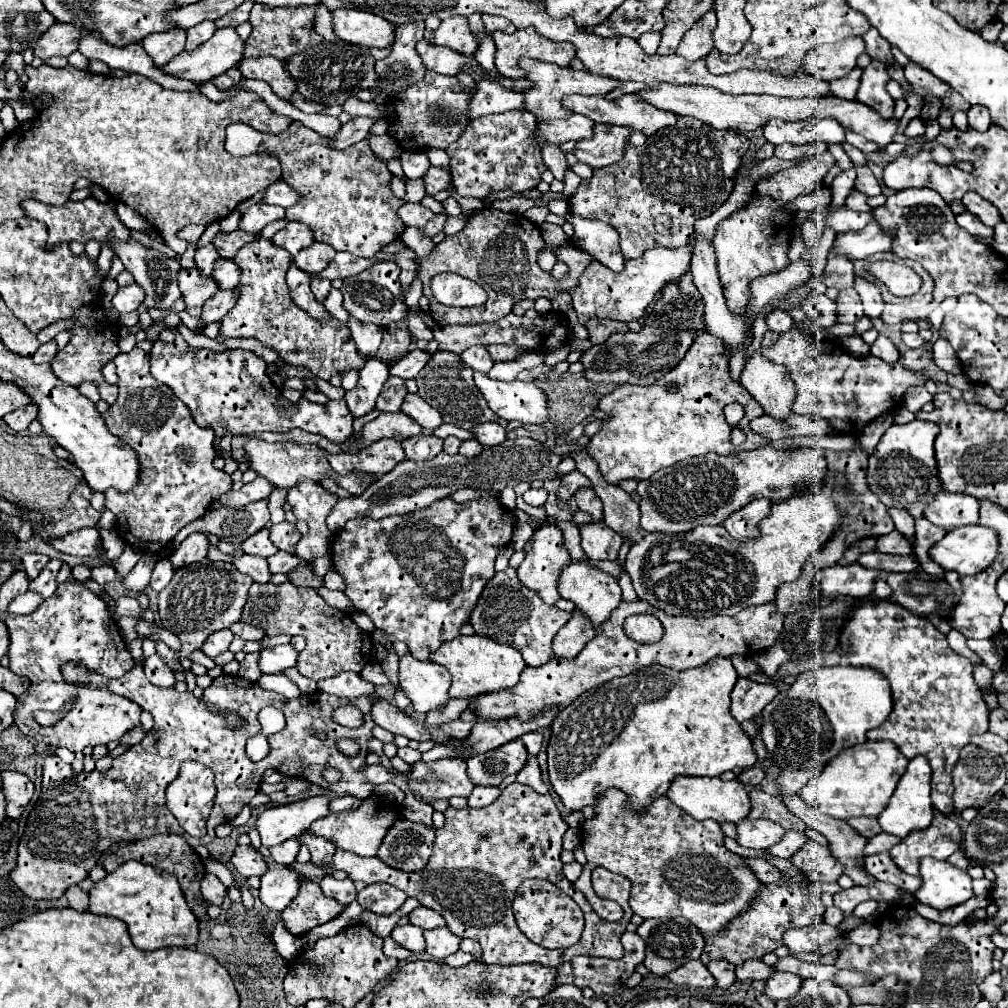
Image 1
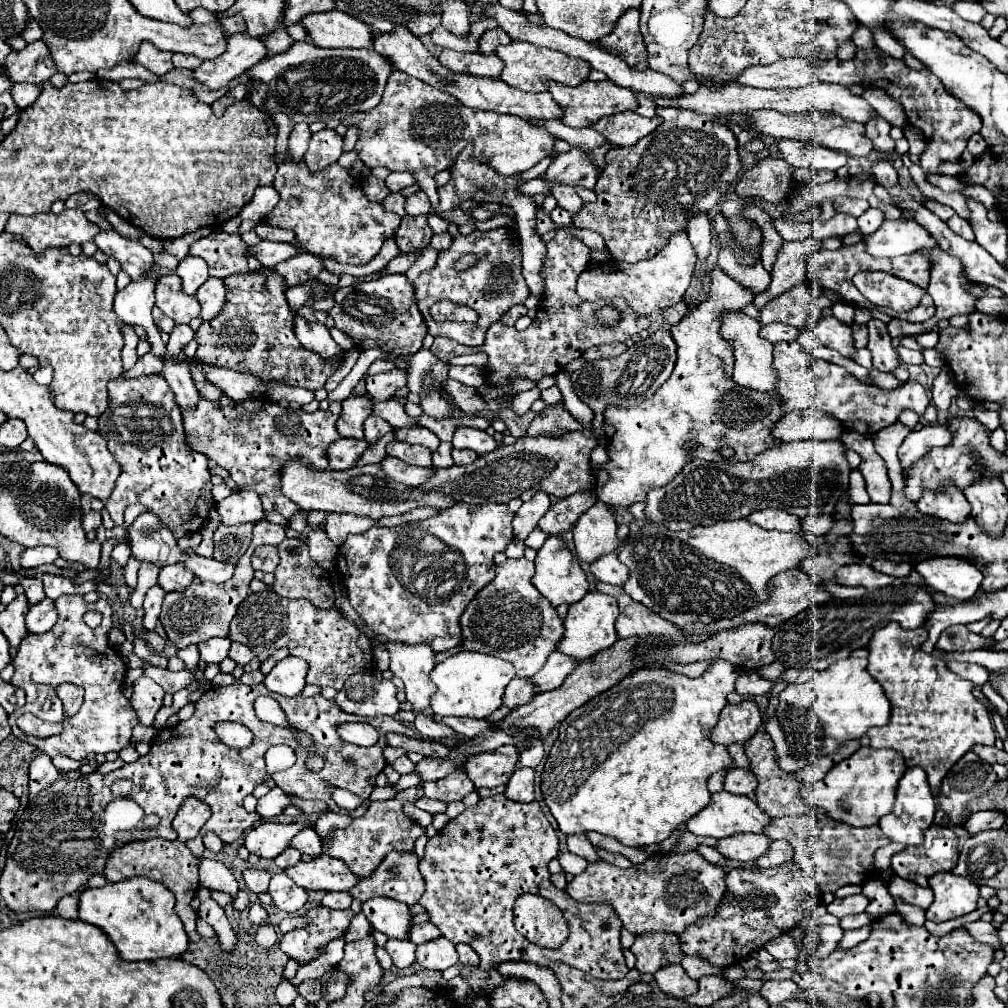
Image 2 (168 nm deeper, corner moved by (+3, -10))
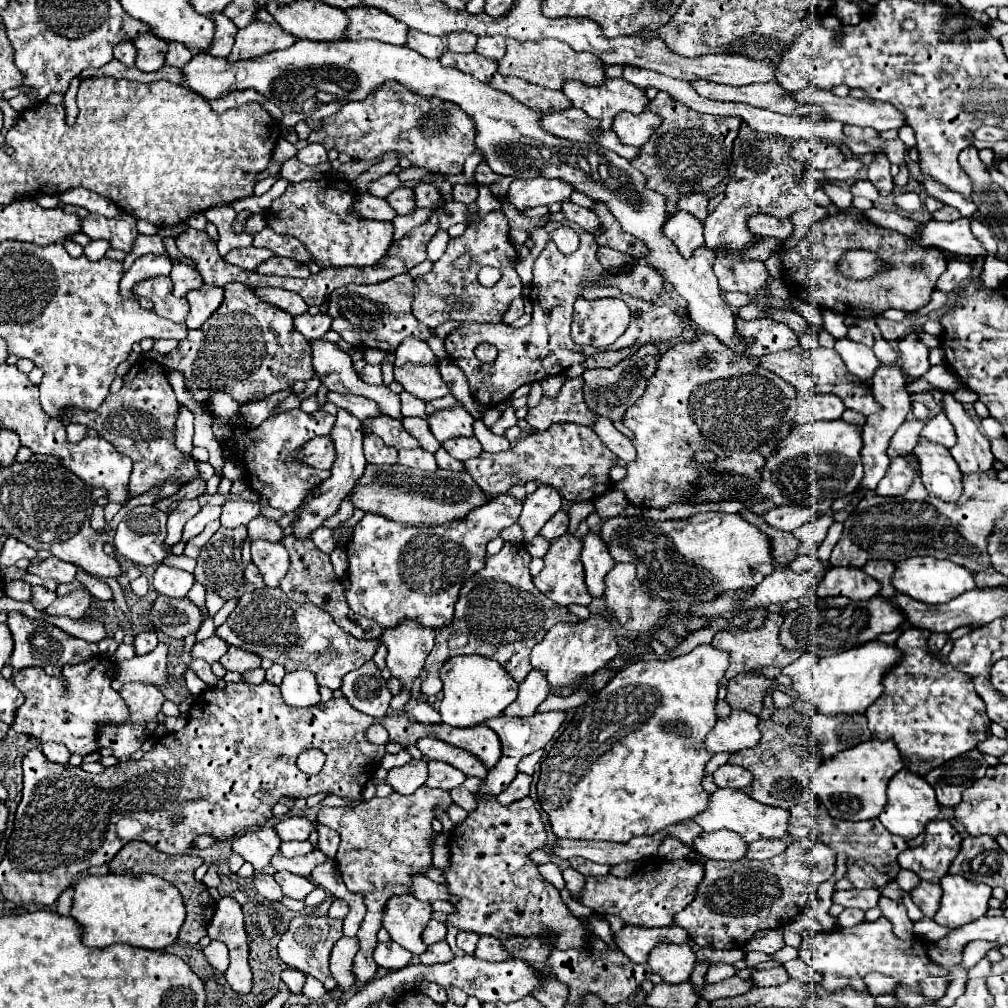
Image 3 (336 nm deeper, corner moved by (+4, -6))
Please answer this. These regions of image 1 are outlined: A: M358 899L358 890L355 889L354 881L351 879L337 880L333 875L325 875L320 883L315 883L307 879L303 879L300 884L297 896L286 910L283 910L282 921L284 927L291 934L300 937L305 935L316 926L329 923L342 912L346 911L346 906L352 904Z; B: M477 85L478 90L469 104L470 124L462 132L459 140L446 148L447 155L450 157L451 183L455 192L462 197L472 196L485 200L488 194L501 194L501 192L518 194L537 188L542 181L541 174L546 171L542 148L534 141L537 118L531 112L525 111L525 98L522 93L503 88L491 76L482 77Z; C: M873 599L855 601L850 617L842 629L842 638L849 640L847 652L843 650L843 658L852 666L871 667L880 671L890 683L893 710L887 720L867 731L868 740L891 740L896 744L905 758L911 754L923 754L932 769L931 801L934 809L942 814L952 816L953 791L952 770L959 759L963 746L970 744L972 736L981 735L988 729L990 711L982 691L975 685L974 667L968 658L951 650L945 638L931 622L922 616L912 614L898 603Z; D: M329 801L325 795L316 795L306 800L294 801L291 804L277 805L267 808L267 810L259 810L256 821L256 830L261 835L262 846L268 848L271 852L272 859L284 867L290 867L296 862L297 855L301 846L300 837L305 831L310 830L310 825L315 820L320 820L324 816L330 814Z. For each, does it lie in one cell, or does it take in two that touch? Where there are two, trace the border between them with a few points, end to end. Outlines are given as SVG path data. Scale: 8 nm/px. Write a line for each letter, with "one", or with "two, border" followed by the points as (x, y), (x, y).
A: two, border (320, 883), (320, 889), (327, 896), (332, 897), (345, 906)
B: two, border (523, 109), (480, 115), (471, 119)
C: one
D: two, border (299, 837), (295, 836), (285, 839), (268, 848)

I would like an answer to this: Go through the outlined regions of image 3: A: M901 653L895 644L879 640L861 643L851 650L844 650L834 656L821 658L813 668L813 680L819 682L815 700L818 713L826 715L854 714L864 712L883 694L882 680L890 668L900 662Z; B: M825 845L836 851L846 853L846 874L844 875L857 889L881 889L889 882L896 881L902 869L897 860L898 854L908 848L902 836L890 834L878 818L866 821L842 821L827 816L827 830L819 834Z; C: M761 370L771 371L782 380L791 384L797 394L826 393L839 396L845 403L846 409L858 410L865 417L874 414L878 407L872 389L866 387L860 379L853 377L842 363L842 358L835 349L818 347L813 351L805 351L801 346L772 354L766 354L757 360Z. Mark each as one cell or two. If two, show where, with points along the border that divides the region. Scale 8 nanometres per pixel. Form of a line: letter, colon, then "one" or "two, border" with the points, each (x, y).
A: one
B: one
C: one

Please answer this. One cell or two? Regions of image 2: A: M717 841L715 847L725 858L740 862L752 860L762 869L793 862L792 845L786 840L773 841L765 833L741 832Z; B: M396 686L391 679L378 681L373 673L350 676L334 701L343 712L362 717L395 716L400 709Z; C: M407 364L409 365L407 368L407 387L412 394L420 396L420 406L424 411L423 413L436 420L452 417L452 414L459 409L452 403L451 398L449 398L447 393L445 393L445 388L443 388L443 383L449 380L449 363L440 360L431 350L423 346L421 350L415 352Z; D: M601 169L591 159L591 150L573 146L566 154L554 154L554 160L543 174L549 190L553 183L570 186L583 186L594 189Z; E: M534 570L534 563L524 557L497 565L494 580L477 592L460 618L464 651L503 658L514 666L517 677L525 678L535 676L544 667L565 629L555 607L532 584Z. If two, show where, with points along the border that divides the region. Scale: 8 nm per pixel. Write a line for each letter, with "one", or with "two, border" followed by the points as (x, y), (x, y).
A: two, border (773, 841), (765, 851), (754, 860)
B: one
C: one
D: one
E: one

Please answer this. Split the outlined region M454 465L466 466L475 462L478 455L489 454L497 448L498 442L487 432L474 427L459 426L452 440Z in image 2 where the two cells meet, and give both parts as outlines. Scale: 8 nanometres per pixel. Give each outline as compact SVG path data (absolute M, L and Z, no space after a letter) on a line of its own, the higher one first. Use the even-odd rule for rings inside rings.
M464 425L456 429L451 443L453 449L474 450L480 456L489 454L498 446L498 442L492 436L489 436L487 432Z
M453 449L451 455L454 460L454 465L466 466L475 462L479 454L469 449Z

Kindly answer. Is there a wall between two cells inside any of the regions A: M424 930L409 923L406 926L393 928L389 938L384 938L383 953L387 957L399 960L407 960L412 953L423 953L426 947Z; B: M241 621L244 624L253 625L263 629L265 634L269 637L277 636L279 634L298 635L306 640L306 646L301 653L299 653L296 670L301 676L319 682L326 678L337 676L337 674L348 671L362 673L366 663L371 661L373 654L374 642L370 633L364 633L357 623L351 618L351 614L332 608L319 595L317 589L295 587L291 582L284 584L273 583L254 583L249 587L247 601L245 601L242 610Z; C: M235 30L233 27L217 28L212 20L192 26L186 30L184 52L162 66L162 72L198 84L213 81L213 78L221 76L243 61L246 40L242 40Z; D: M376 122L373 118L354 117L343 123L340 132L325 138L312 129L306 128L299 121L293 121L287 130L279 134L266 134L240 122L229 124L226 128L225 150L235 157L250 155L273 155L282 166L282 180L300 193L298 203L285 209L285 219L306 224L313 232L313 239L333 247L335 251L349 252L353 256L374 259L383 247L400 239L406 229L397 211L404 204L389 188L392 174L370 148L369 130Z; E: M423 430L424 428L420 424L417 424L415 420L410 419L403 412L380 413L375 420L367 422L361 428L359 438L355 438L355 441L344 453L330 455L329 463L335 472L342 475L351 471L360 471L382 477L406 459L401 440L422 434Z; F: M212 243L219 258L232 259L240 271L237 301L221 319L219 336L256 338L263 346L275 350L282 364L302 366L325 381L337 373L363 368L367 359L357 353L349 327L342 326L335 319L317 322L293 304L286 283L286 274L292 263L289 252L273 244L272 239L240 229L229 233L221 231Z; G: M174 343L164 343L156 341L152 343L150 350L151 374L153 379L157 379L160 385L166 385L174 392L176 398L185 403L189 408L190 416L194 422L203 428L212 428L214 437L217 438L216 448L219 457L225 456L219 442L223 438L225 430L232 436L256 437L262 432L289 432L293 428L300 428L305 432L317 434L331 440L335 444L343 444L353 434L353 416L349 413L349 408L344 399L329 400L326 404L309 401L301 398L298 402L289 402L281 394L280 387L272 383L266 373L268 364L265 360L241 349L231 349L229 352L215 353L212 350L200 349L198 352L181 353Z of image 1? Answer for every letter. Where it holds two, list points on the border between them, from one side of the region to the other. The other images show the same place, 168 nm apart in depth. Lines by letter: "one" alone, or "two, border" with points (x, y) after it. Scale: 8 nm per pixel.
A: two, border (389, 937), (400, 945), (411, 953)
B: one
C: two, border (218, 28), (203, 43), (194, 49), (184, 51)
D: two, border (327, 138), (327, 143), (337, 149), (347, 147), (361, 139), (367, 139)
E: two, border (400, 441), (392, 437), (383, 437), (357, 452), (344, 453)
F: two, border (260, 237), (245, 243), (231, 258)
G: one

